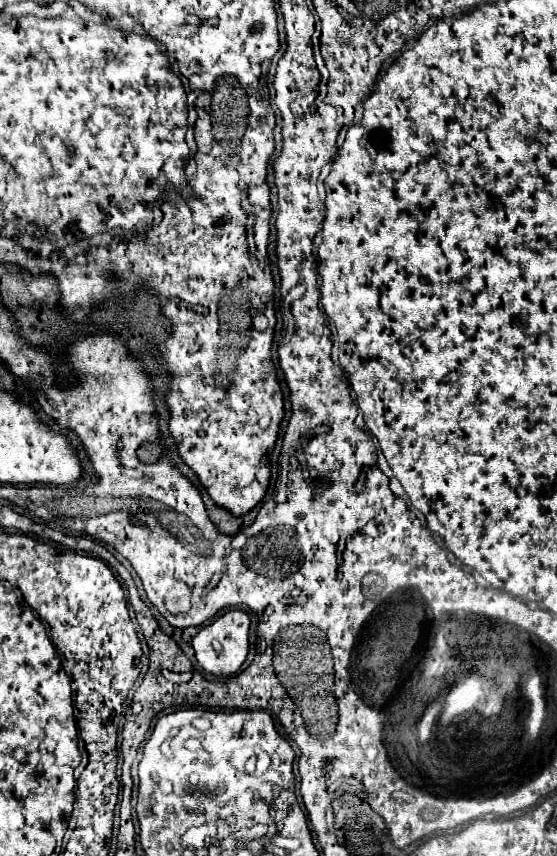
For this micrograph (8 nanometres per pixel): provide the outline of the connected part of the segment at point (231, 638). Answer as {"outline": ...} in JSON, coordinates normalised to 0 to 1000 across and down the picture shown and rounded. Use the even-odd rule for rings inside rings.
{"outline":[[[431,711],[406,714],[402,718],[388,721],[377,730],[363,732],[355,742],[345,746],[345,756],[352,761],[352,770],[359,779],[370,786],[395,789],[395,791],[420,789],[434,779],[445,765],[445,735],[449,735],[449,721],[442,714],[431,714]]]}

